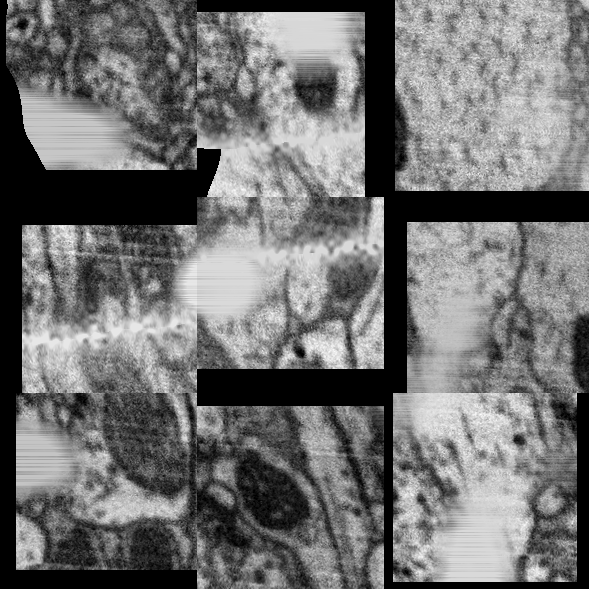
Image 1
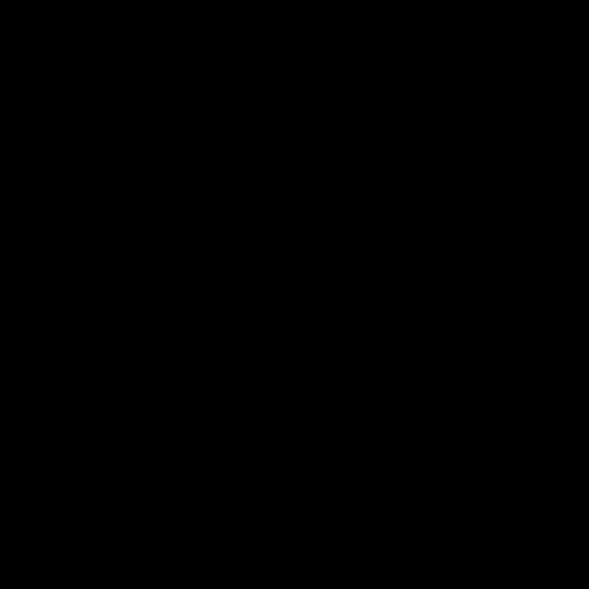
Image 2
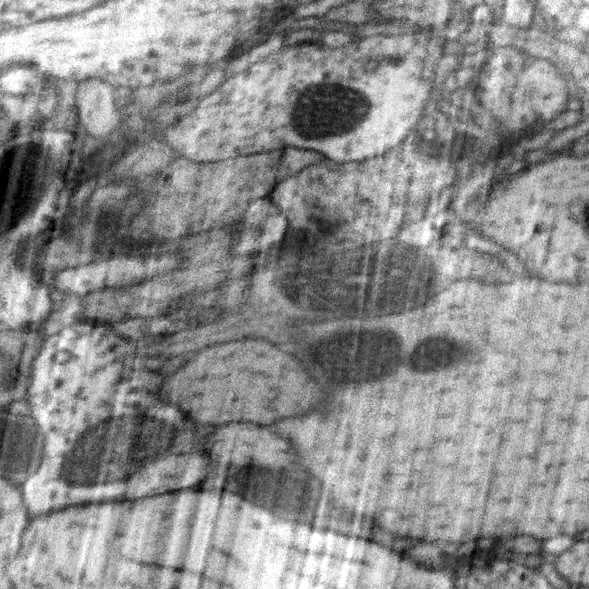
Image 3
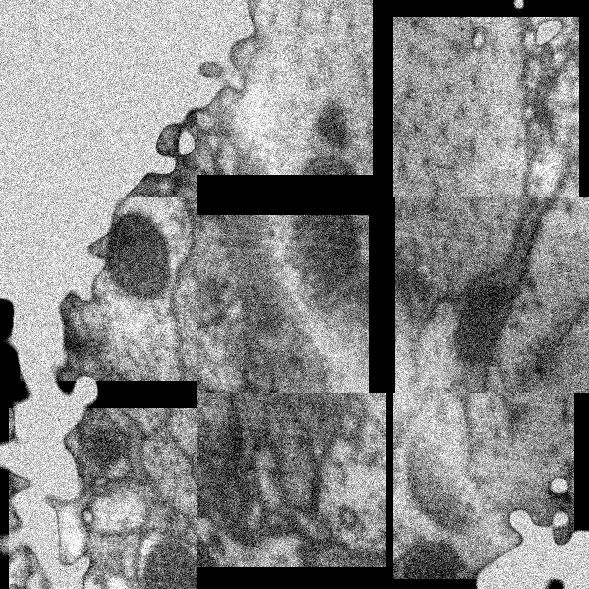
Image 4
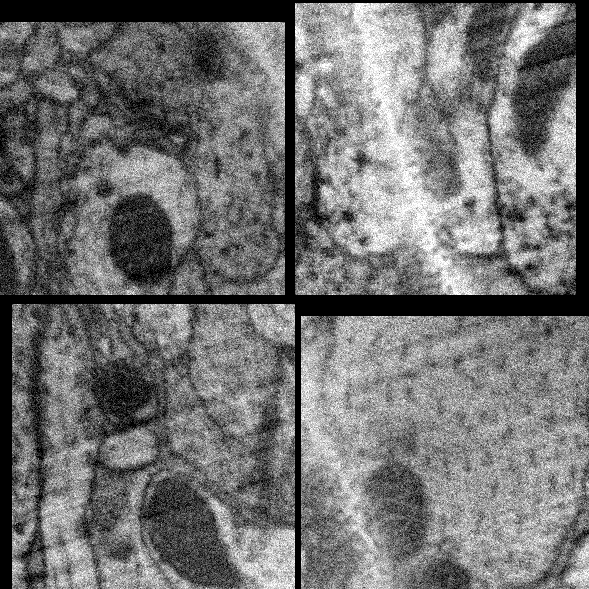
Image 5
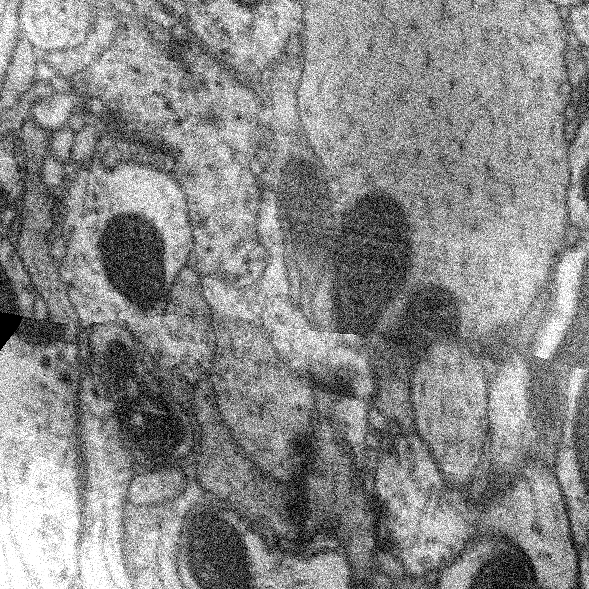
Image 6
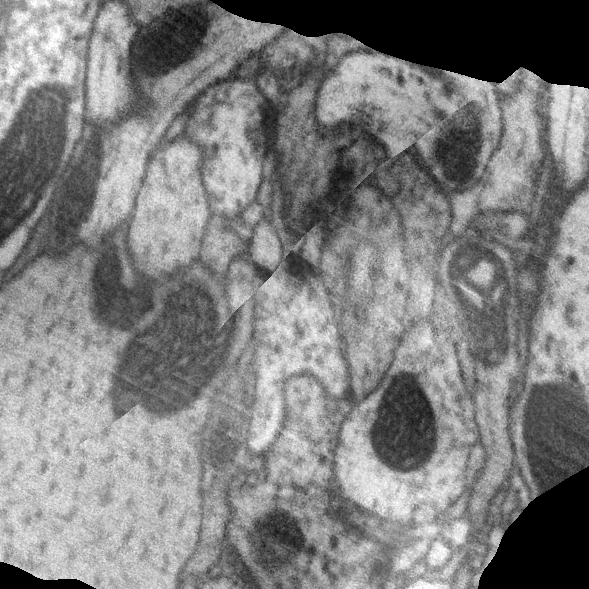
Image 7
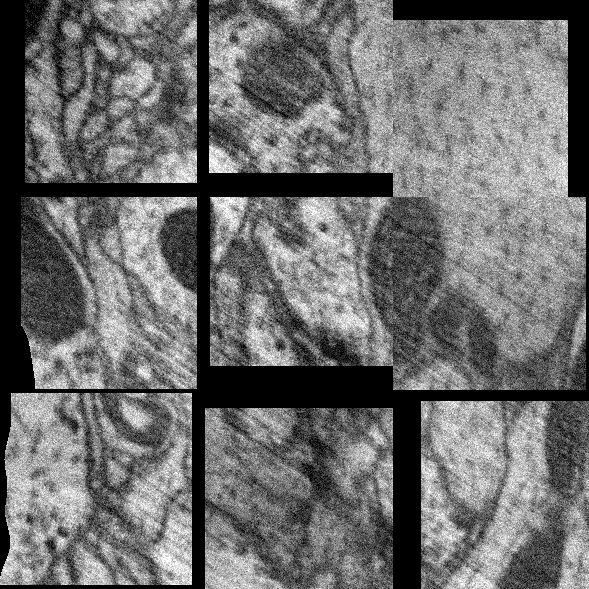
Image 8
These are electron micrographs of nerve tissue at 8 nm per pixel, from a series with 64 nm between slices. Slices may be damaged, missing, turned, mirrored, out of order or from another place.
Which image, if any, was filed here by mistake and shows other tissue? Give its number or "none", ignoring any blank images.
none

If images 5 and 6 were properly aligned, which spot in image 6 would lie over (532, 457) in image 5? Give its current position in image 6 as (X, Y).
(512, 176)

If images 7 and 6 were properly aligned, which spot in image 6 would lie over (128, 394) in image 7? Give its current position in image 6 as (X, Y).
(389, 231)

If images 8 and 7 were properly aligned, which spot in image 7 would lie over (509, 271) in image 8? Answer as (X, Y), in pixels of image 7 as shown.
(62, 327)

